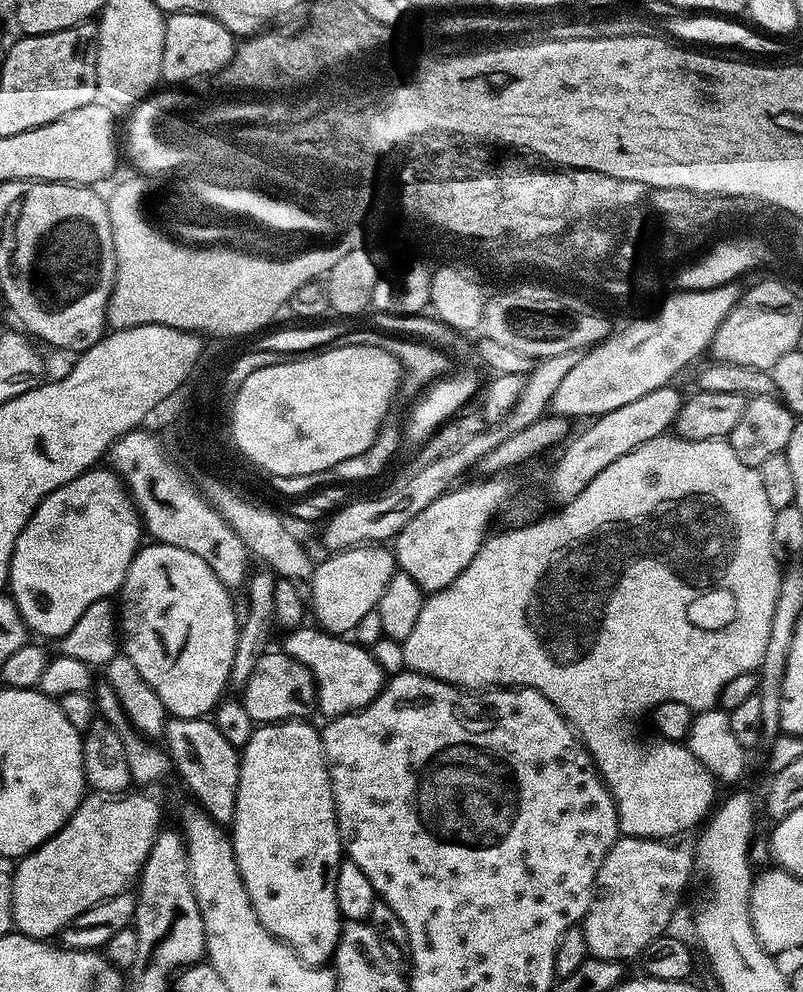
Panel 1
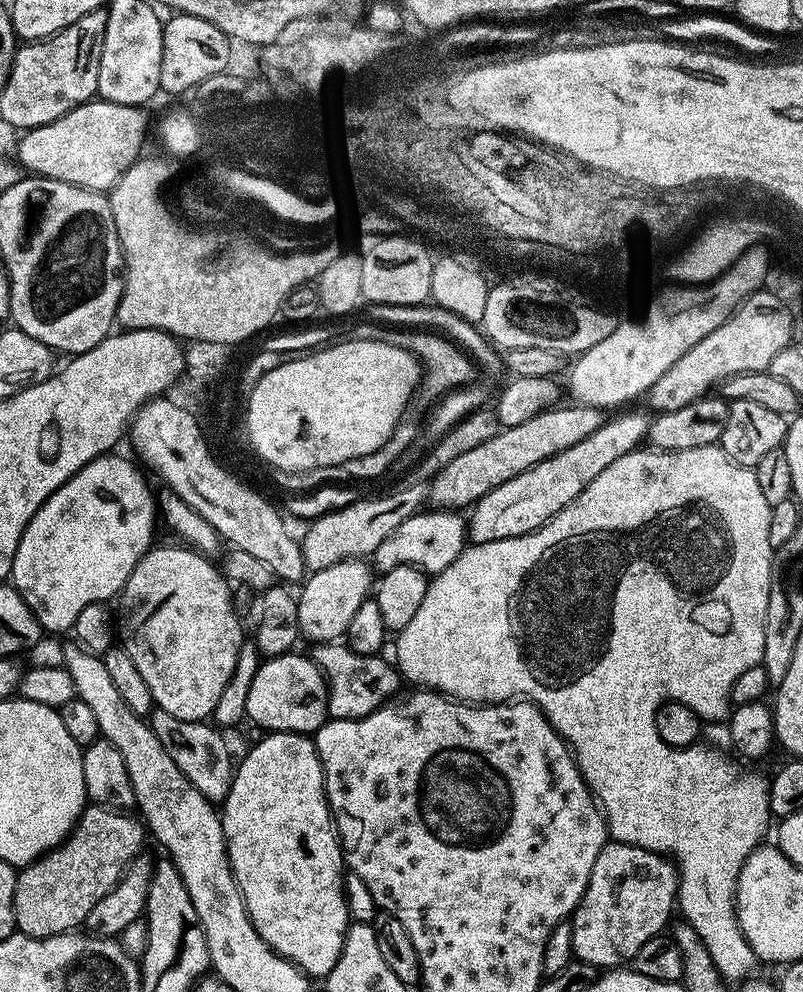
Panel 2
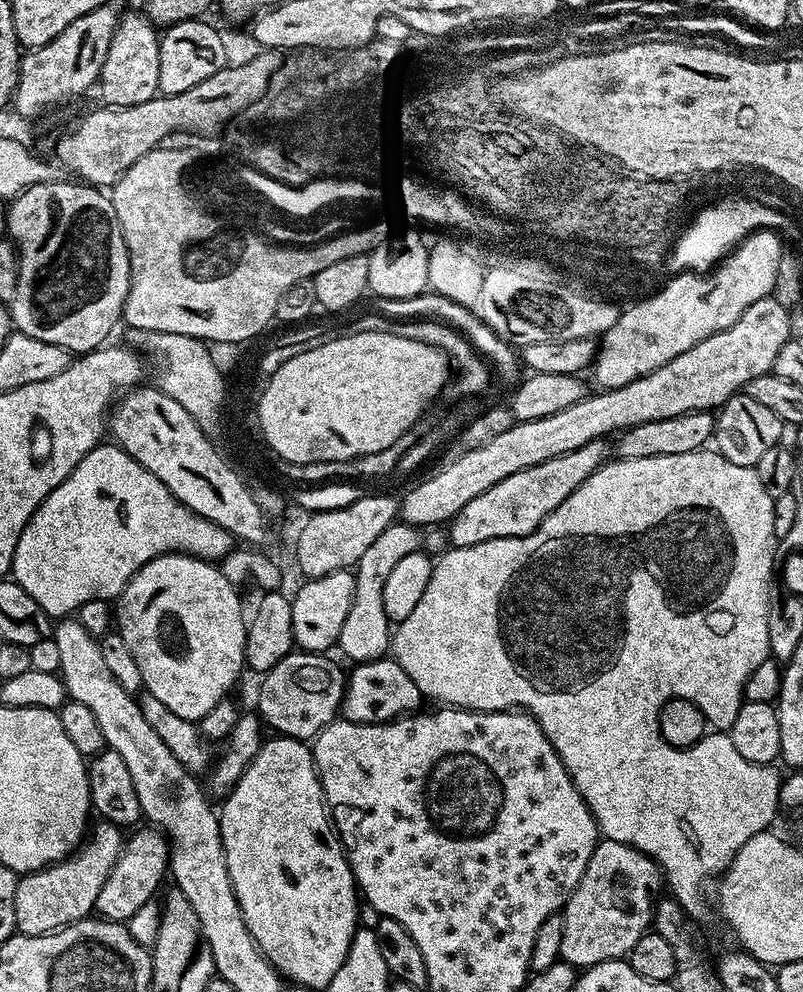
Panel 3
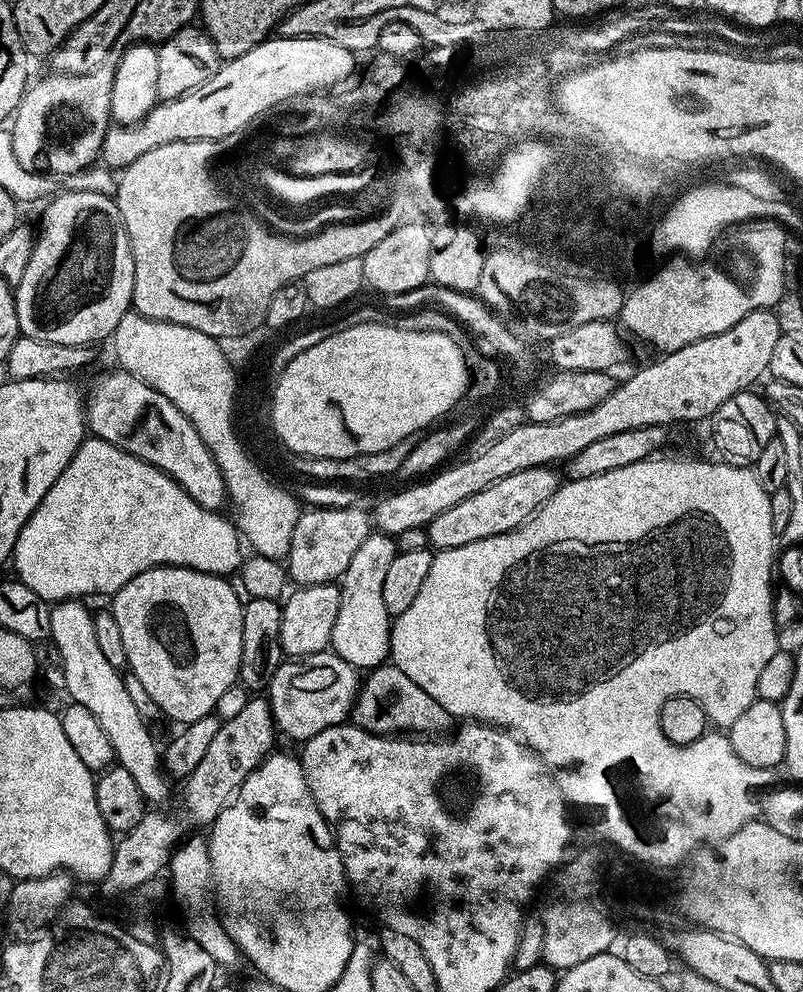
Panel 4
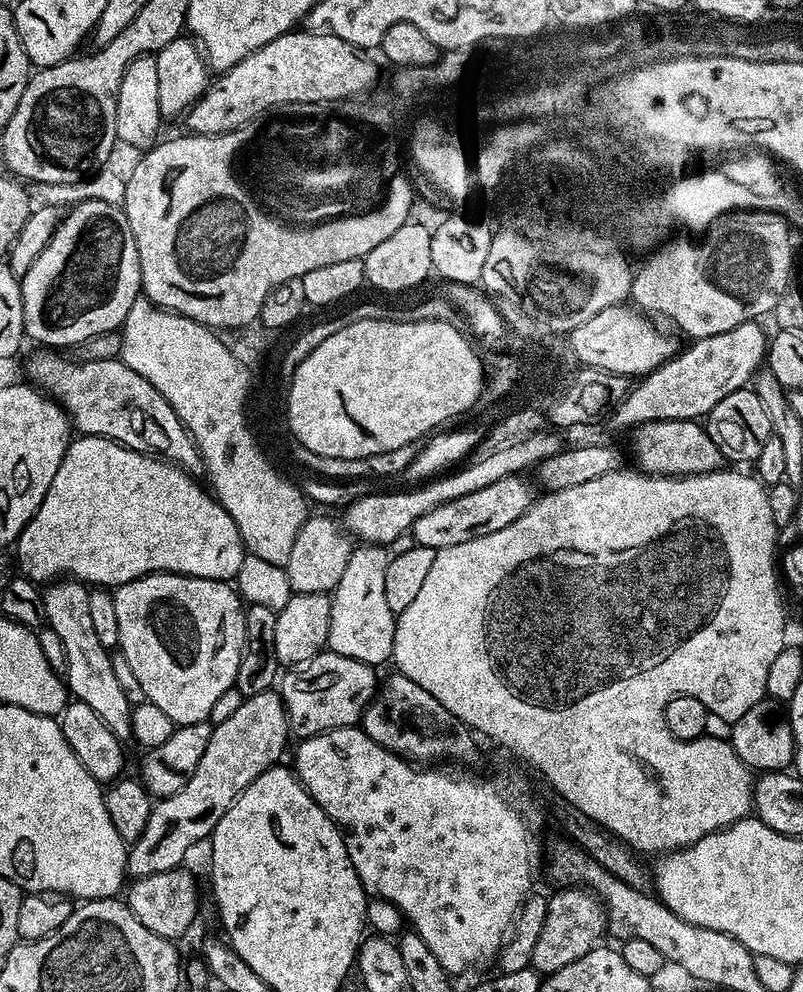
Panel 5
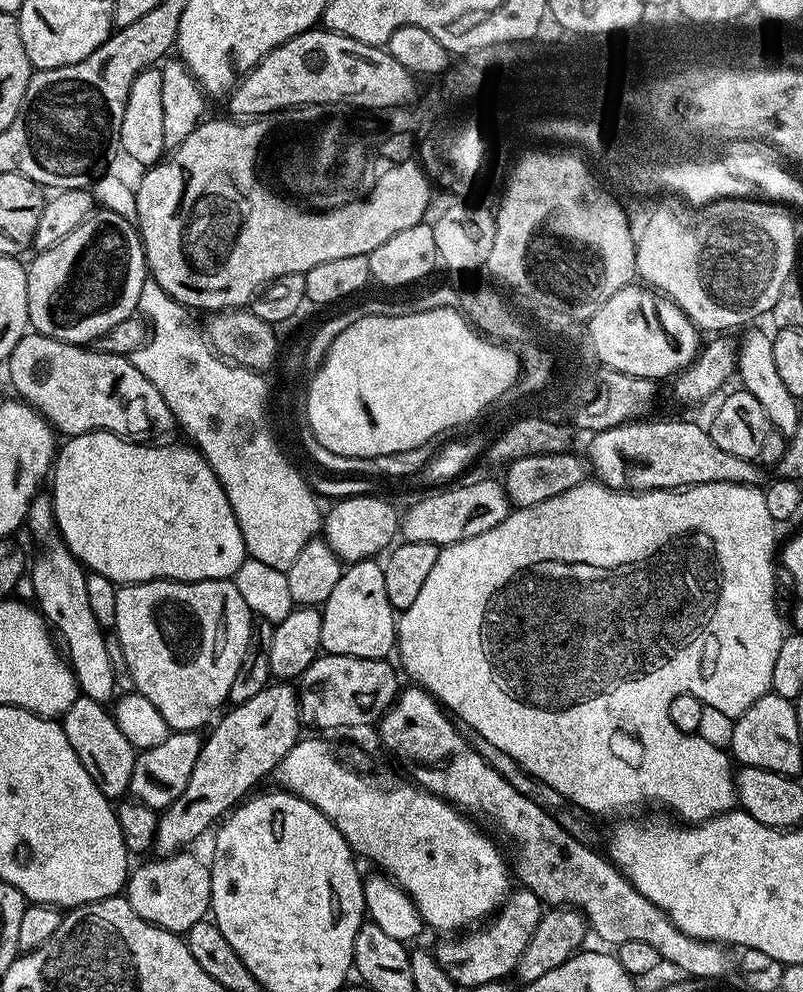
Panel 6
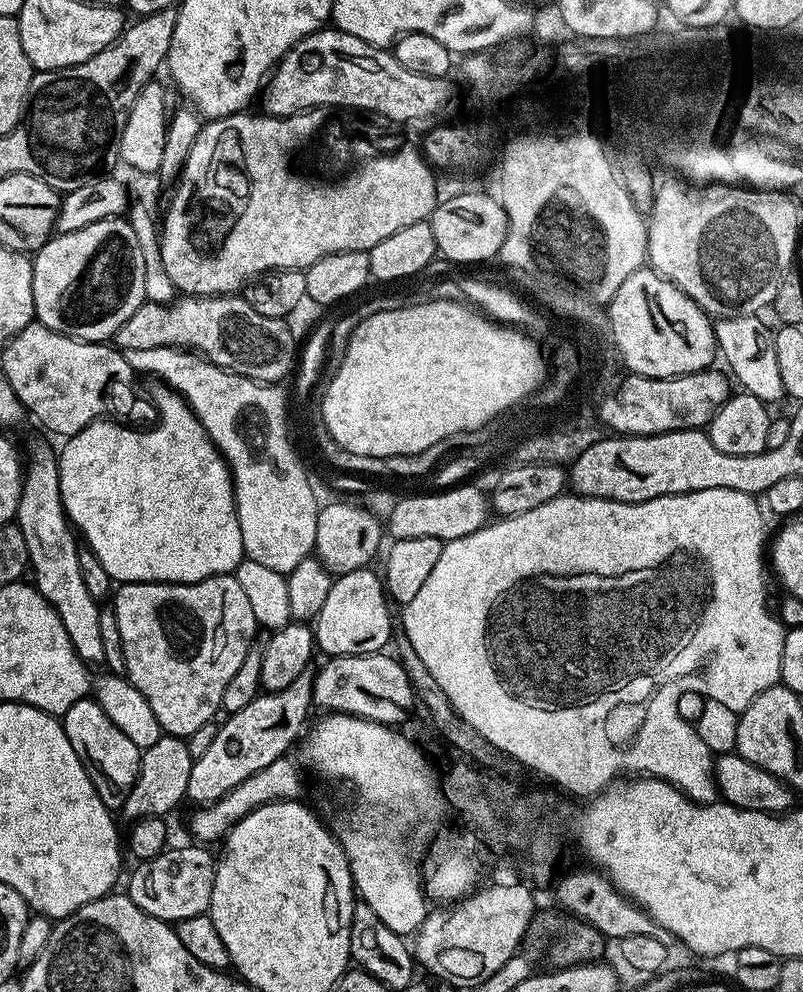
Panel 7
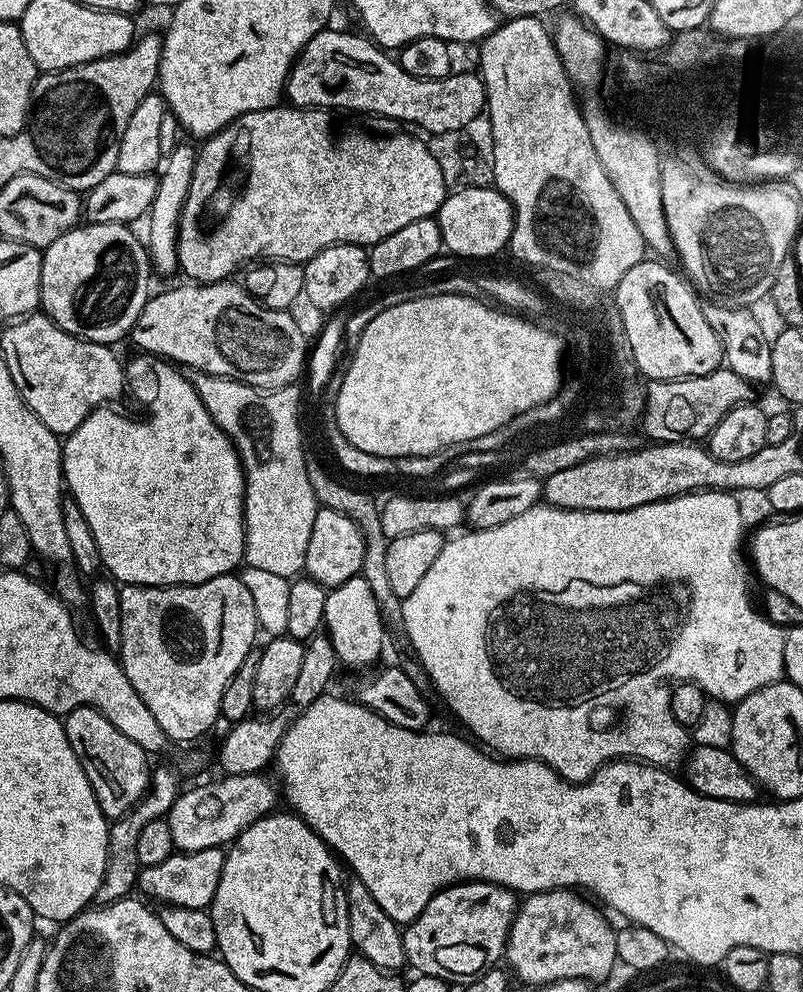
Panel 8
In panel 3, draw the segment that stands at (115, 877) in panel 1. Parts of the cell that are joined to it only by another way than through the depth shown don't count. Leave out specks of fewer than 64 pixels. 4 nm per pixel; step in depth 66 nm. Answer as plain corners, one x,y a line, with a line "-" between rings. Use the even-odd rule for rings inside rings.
96,822
91,825
86,839
71,856
65,856
57,864
50,864
46,868
39,868
37,872
30,872
19,877
14,894
14,918
16,932
21,936
47,936
56,932
67,924
73,924
85,919
95,909
98,902
98,893
110,874
110,870
118,862
120,852
124,849
125,833
117,824

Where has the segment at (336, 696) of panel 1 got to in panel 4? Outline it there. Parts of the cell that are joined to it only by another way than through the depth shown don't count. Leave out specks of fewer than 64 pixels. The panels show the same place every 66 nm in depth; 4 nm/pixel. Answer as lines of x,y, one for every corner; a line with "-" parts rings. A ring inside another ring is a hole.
385,662
380,667
371,669
363,677
360,693
356,695
356,703
352,705
350,720
357,728
373,732
379,736
444,734
451,729
448,727
454,724
454,718
450,713
442,706
438,706
438,702
434,702
434,698
430,698
430,694
426,694
426,690
422,690
422,686
418,686
418,682
410,682
410,678
406,678
406,674
402,674
402,670
398,670
391,662

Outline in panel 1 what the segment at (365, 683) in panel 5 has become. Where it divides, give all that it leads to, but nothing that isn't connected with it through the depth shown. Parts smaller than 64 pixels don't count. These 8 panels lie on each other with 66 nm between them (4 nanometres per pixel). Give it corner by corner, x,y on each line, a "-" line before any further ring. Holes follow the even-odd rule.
283,650
264,652
262,658
258,658
258,666
254,666
254,674
250,674
250,682
246,682
242,690
242,703
257,725
311,717
311,712
317,711
316,683
312,671
302,666
302,662
287,656

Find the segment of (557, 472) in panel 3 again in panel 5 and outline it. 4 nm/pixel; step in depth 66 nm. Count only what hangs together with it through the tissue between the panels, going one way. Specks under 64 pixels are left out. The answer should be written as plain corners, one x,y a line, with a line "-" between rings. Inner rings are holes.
523,475
507,476
486,486
486,490
474,490
474,494
462,494
462,498
442,502
442,506
434,506
434,510
426,510
426,514
412,524
411,539
414,538
416,544
439,550
458,546
458,542
470,542
470,538
478,538
482,534
494,534
494,530
502,530
510,526
510,522
518,522
534,499
533,485
528,485
524,479

